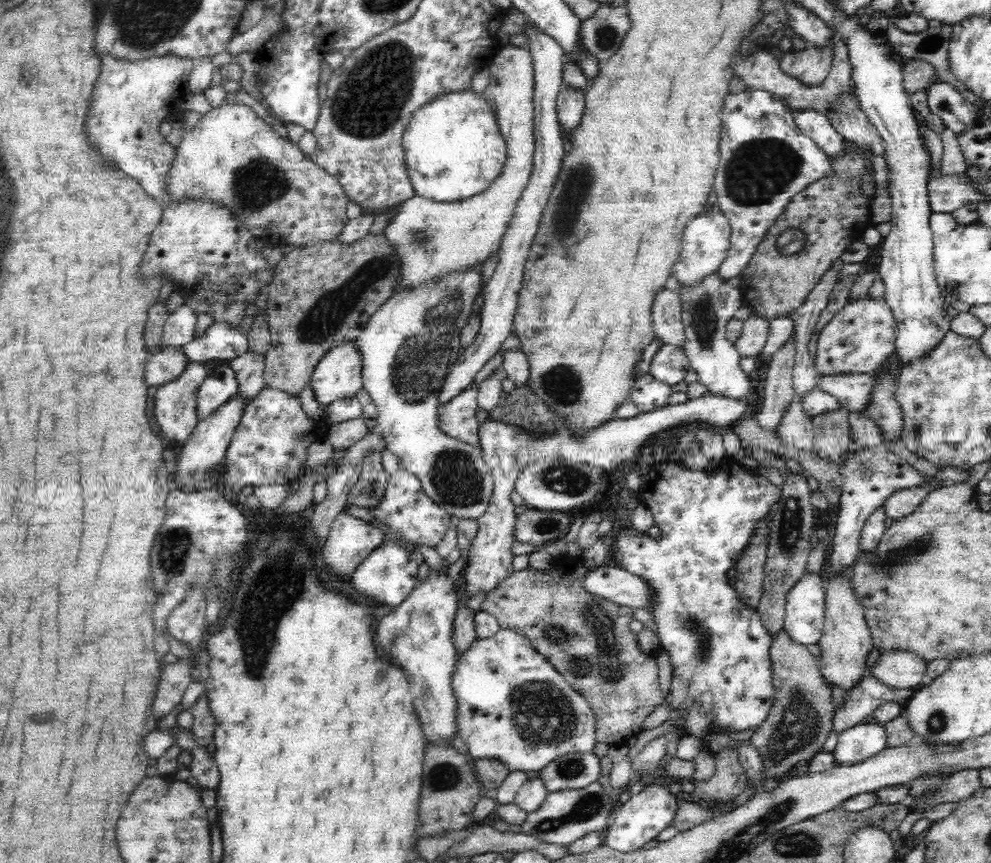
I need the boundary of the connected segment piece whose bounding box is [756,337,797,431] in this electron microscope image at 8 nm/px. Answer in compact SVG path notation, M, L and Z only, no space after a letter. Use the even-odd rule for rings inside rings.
M791 337L769 360L757 423L775 431L785 417L788 405L797 400L793 387L794 342Z

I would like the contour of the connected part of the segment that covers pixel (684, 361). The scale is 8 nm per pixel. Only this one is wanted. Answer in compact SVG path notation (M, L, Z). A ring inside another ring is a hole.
M665 344L653 356L649 373L660 382L674 386L684 380L691 369L684 348L674 344Z

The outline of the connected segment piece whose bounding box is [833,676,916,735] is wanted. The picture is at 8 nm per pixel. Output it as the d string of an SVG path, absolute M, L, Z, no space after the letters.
M864 676L852 689L845 692L844 705L835 708L833 731L839 735L843 730L862 724L868 716L884 704L892 702L906 706L916 689L886 687L873 676Z

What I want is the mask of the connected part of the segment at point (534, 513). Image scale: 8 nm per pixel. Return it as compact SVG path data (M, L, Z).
M529 509L515 520L515 540L541 548L564 538L572 523L564 511Z

